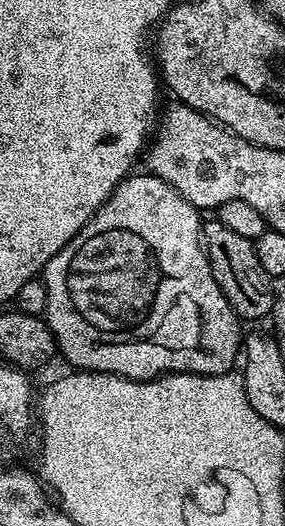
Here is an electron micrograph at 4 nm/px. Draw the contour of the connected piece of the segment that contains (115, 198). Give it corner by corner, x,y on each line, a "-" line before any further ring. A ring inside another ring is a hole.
131,173
122,180
115,191
110,194
108,201
104,201
104,205
100,205
100,209
95,211
94,216
92,216
86,224
80,229
80,233
76,233
76,237
72,237
72,241
68,241
68,245
64,245
64,249
60,249
60,253
56,253
56,257
52,257
52,261
48,261
48,265
42,270
41,280
42,284
48,289
48,305
46,306
45,320
48,326
52,329
54,334
54,340
58,346
58,355
61,358
66,358
68,362
71,363
71,368
77,369
78,371
107,371
110,375
122,375
125,379
157,379
159,375
225,375
231,370
230,367
240,355
240,344
244,339
244,330
242,331
243,324
240,322
238,315
232,309
232,305
228,305
228,301
224,297
224,293
220,289
220,285
216,285
216,277
212,277
212,269
210,268
210,262
206,256
206,249
204,246
204,240
202,237
202,228
204,226
203,220
198,220
198,215
200,215
199,208
194,207
190,204
187,199
180,197
180,193
176,193
176,189
172,189
172,185
168,185
160,177
149,173

